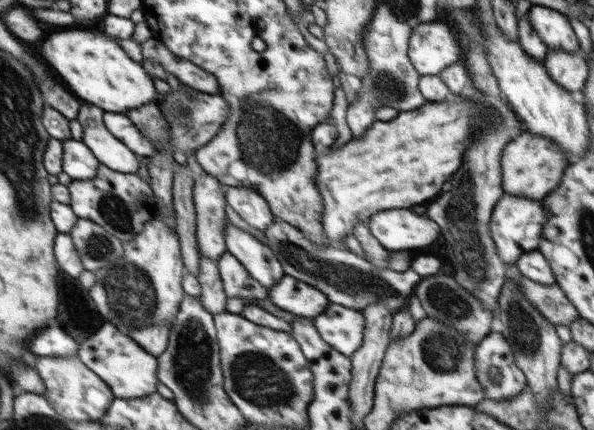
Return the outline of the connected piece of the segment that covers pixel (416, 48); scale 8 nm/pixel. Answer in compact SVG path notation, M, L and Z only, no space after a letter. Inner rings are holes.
M439 22L419 23L412 30L409 39L408 57L410 63L419 75L439 75L448 66L455 64L462 60L460 47L458 47L458 40L454 38L456 34L446 26Z

